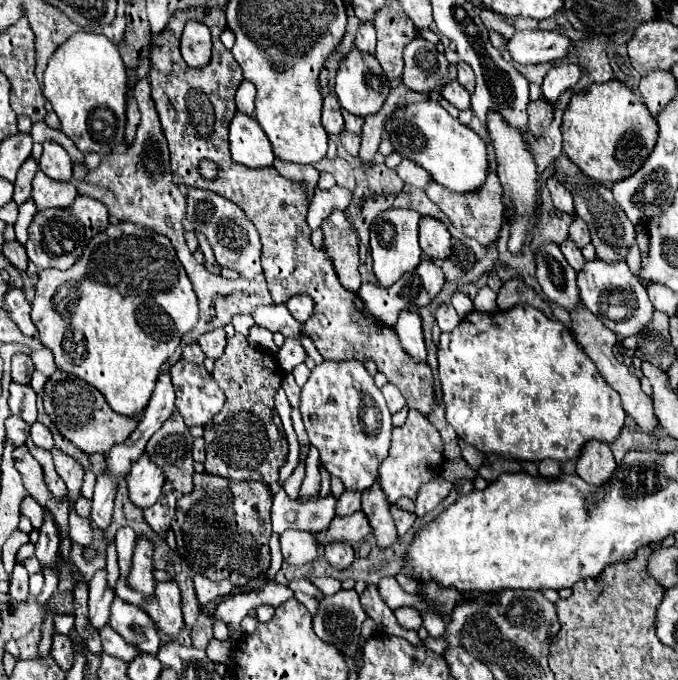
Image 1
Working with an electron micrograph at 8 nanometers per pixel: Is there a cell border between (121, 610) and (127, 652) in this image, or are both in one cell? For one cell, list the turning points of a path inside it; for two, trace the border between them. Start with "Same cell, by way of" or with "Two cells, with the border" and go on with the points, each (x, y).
Two cells, with the border (107, 625), (110, 625), (126, 643), (134, 645), (140, 651), (140, 654)

